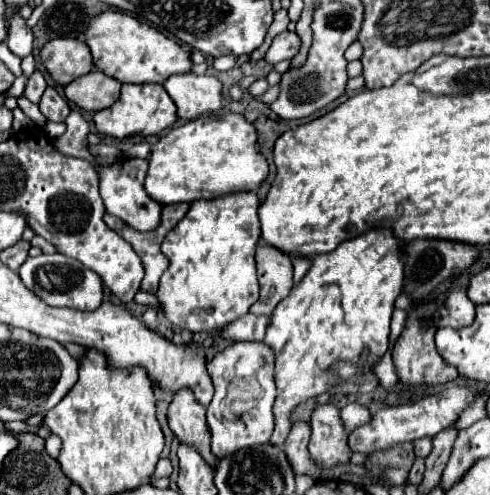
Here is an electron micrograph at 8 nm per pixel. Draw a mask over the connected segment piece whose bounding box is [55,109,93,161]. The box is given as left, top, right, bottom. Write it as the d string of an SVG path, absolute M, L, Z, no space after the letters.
M77 109L69 113L69 117L65 119L65 125L67 125L67 131L55 139L55 147L65 155L83 155L85 159L93 161L93 155L87 149L89 125Z

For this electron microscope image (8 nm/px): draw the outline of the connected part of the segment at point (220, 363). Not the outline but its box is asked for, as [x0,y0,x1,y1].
[207,343,275,457]

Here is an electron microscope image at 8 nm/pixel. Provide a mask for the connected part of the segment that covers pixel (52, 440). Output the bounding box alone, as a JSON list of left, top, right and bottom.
[45,433,61,459]

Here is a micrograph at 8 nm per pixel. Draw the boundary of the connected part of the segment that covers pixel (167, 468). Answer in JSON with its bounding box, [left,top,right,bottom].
[151,459,173,479]

